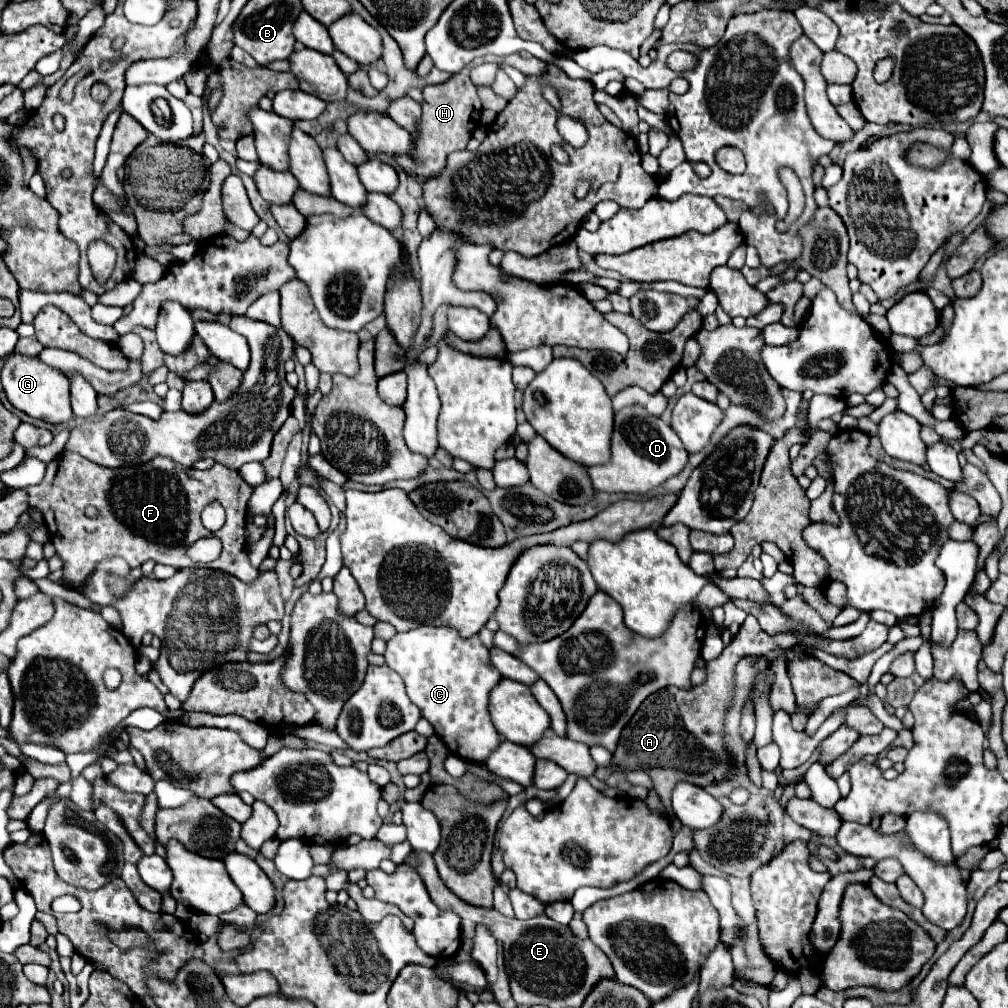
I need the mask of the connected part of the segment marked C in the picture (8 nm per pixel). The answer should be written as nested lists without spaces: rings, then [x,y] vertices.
[[[419,626],[395,634],[387,642],[385,660],[403,678],[407,696],[421,708],[449,752],[467,762],[485,764],[487,756],[501,744],[501,734],[491,722],[487,704],[491,690],[503,676],[491,664],[489,648],[479,636],[463,640],[455,628]]]

